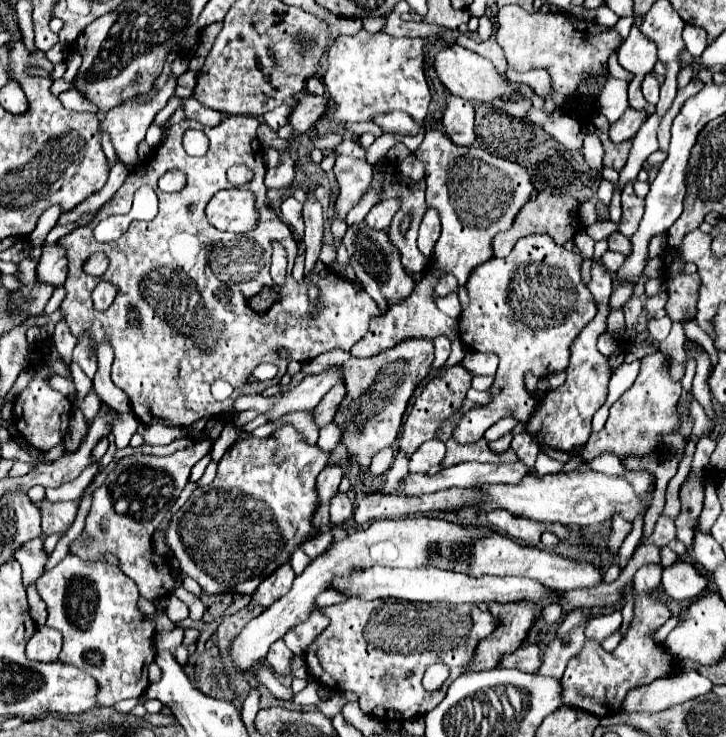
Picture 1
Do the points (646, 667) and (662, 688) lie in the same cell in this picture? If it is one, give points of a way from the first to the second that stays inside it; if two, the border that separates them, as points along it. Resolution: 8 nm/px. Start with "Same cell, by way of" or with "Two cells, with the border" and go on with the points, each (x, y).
Two cells, with the border (621, 712), (629, 692), (637, 688), (649, 687), (650, 683), (653, 683), (656, 679), (670, 678), (683, 672)

